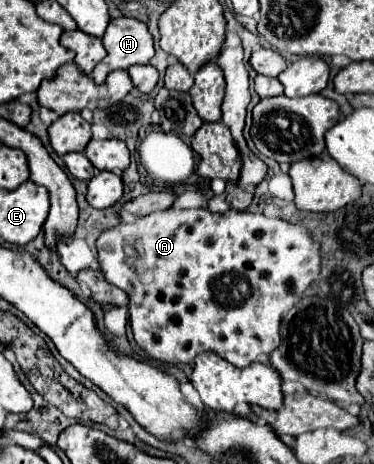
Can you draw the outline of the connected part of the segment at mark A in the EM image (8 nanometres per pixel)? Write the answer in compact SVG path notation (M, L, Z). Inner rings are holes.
M172 205L169 209L137 219L135 223L119 223L117 227L101 233L101 237L97 239L97 249L99 249L99 265L105 279L121 287L131 299L129 301L131 329L133 329L133 337L137 345L143 351L147 351L151 357L165 363L191 363L199 353L213 351L239 369L255 363L259 355L267 355L279 345L279 327L281 327L283 313L289 311L289 307L293 307L301 299L303 291L319 277L319 263L321 263L319 245L311 239L305 227L287 223L283 219L271 219L261 213L249 213L249 211L227 211L223 215L217 215L217 213L211 213L206 205L197 209L180 209Z

